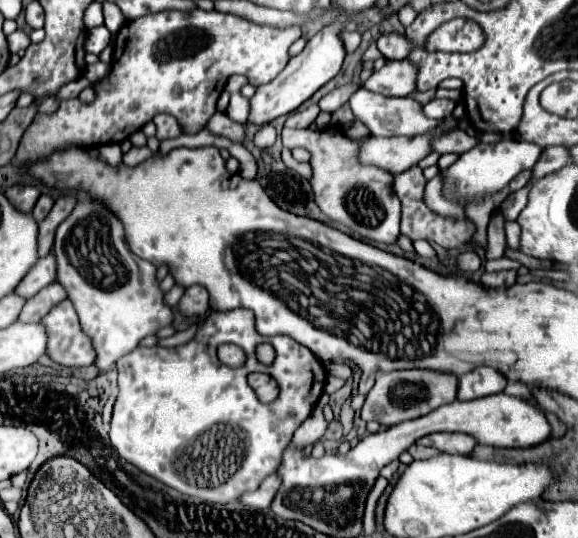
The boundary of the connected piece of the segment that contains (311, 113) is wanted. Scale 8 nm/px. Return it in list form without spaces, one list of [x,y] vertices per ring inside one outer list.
[[[311,104],[303,110],[295,110],[293,114],[289,114],[285,120],[285,126],[287,128],[309,128],[309,124],[317,118],[317,114],[319,114],[319,106]]]

